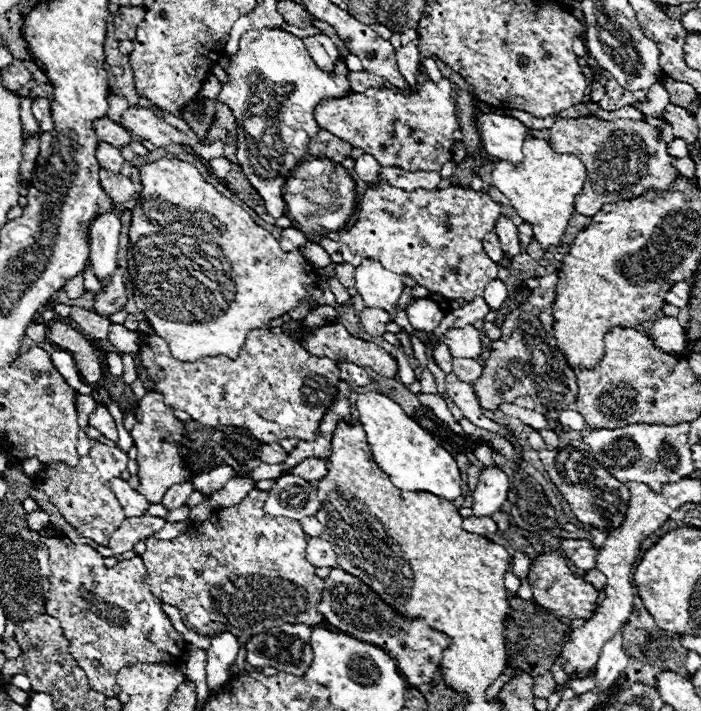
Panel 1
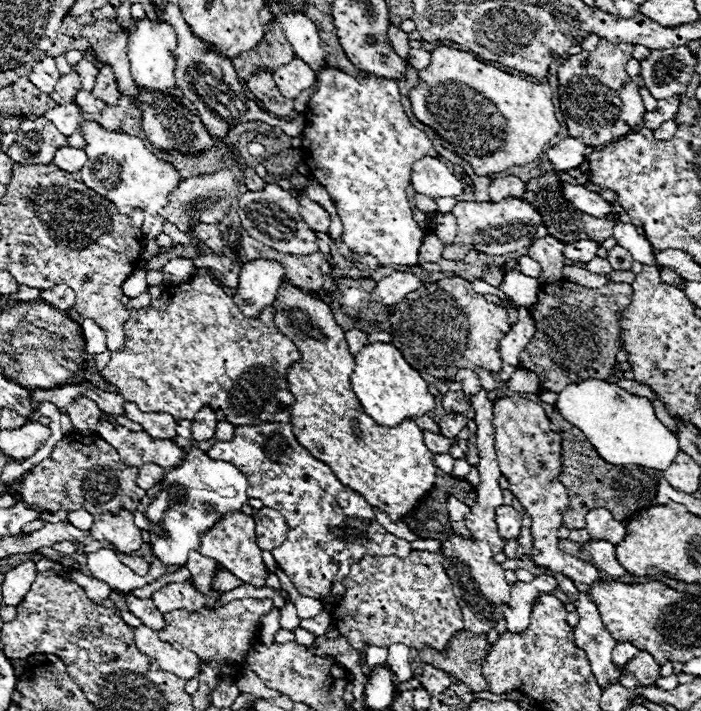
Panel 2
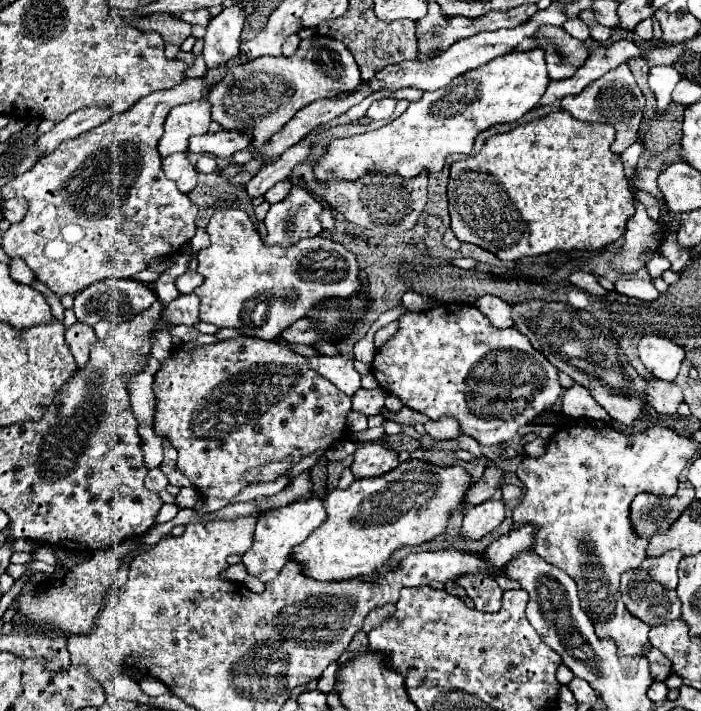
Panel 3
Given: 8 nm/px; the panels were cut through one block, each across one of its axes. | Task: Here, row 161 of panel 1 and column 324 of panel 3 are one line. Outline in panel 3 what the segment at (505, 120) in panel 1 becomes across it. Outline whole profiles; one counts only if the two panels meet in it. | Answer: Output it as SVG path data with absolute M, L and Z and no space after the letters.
M318 496L296 500L296 502L292 502L284 508L276 508L276 510L266 512L266 516L260 518L258 524L256 524L252 548L242 556L242 560L248 568L248 574L260 578L264 584L274 580L280 574L282 566L290 560L294 548L298 544L302 544L308 538L308 534L314 528L318 528L326 518L328 518L328 514L326 514L326 508L324 508L324 500L318 498Z

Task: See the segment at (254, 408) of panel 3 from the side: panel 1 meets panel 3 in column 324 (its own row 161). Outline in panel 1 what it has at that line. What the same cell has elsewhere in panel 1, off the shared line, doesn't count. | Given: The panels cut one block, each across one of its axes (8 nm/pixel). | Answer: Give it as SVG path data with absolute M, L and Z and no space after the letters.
M442 78L440 82L416 84L416 94L406 94L396 88L368 88L362 94L322 100L314 108L314 116L320 128L372 154L380 166L396 166L406 172L438 172L442 164L452 160L452 132L460 128L452 86Z

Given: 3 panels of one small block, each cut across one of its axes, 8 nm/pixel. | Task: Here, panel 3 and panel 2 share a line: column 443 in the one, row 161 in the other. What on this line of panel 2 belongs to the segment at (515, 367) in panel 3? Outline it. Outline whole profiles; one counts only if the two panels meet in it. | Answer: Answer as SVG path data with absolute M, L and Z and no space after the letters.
M288 2L288 12L276 14L276 20L280 22L286 40L292 44L294 56L310 64L310 68L316 72L316 92L310 96L308 108L306 108L306 128L302 132L302 156L304 164L312 172L312 176L328 190L336 212L344 226L342 242L356 254L370 254L376 256L378 262L386 268L390 266L416 266L418 264L418 248L422 244L422 230L412 218L410 202L406 198L406 188L410 184L412 166L420 158L426 156L426 152L432 148L430 138L414 128L402 110L400 104L400 92L398 84L394 80L376 78L374 74L368 74L366 78L352 78L338 68L332 68L326 64L326 54L320 44L320 34L314 22L304 16L300 10L296 10Z

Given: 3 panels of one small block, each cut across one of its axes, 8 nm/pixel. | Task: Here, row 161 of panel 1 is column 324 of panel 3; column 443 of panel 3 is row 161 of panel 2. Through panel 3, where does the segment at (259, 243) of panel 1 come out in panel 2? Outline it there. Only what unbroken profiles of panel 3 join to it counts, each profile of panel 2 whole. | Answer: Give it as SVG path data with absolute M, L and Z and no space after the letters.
M86 120L82 124L82 136L88 142L88 164L80 170L82 182L106 200L110 200L126 216L130 216L134 208L140 208L145 212L142 236L155 239L163 232L163 226L168 222L159 215L158 210L168 204L168 196L178 188L182 180L180 172L170 162L152 154L140 138L130 136L126 132L108 132L100 124Z

